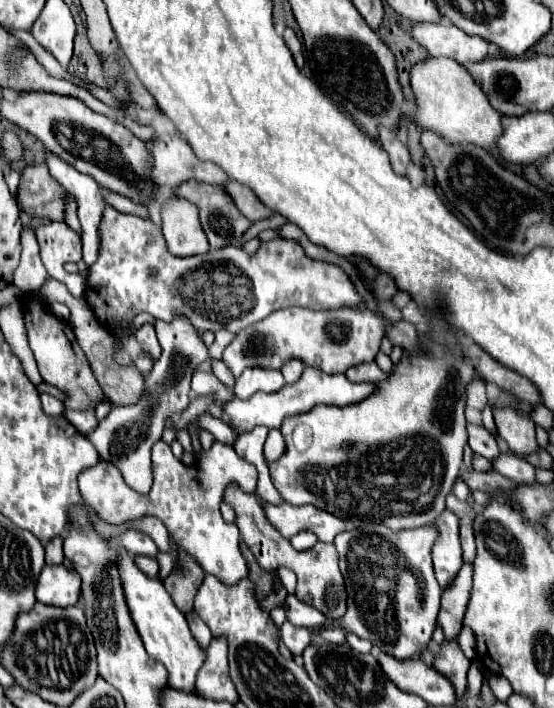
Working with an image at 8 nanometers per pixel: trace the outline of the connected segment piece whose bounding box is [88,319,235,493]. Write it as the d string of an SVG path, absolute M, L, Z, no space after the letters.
M174 319L174 323L156 321L156 333L162 347L162 357L154 363L150 375L144 379L146 383L144 393L132 405L114 405L108 417L102 419L100 425L88 435L88 439L94 443L102 459L118 467L126 485L138 493L148 493L152 487L152 459L150 459L152 445L162 437L162 431L166 429L166 421L174 413L184 411L190 403L188 391L190 391L190 379L194 369L202 361L208 360L212 364L214 375L222 384L227 387L235 385L234 376L228 367L223 362L210 357L202 337L184 319Z

